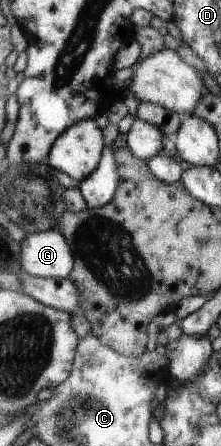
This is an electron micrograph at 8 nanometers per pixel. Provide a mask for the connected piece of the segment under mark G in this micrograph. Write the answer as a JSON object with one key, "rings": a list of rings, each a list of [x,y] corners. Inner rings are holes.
{"rings":[[[53,227],[26,234],[18,243],[22,273],[37,278],[66,278],[74,265],[70,245]]]}

